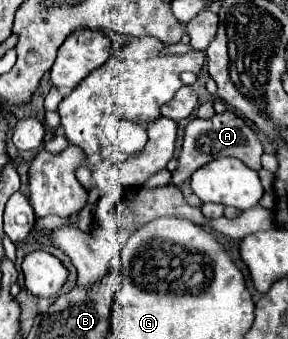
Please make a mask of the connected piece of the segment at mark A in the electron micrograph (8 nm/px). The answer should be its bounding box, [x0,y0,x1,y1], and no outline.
[172,111,262,185]

